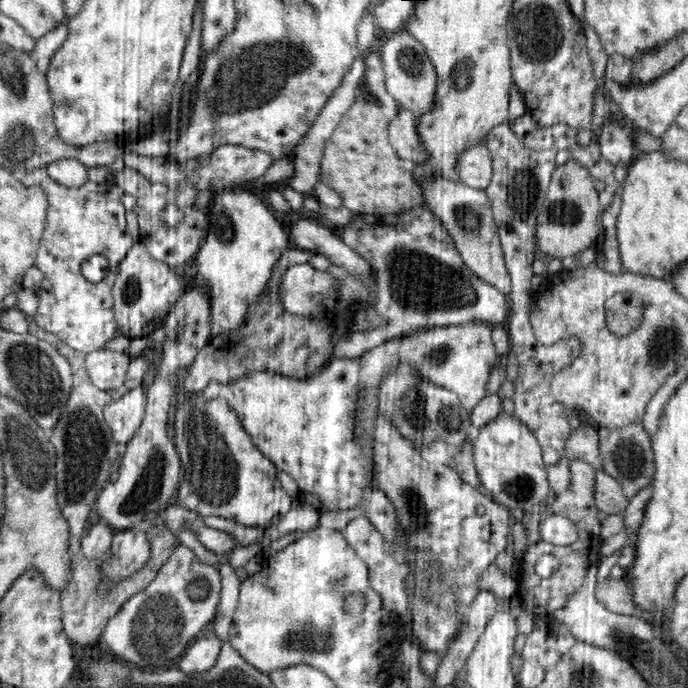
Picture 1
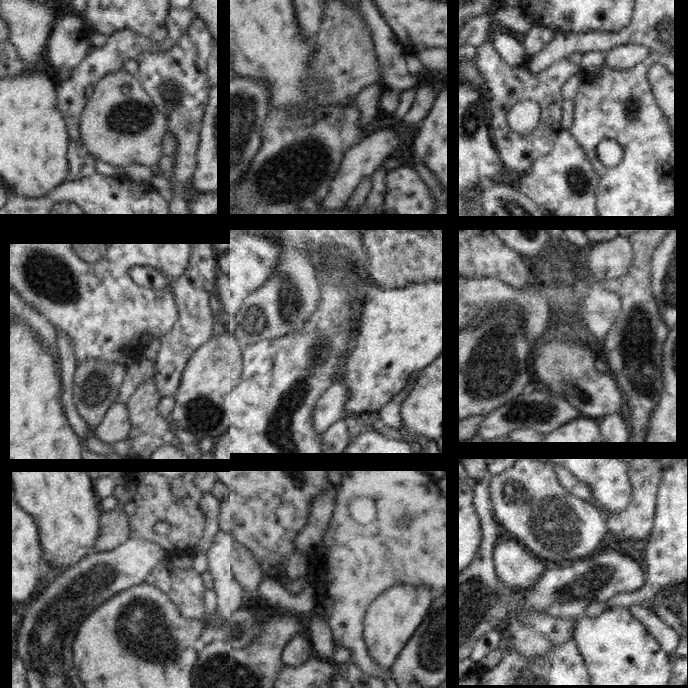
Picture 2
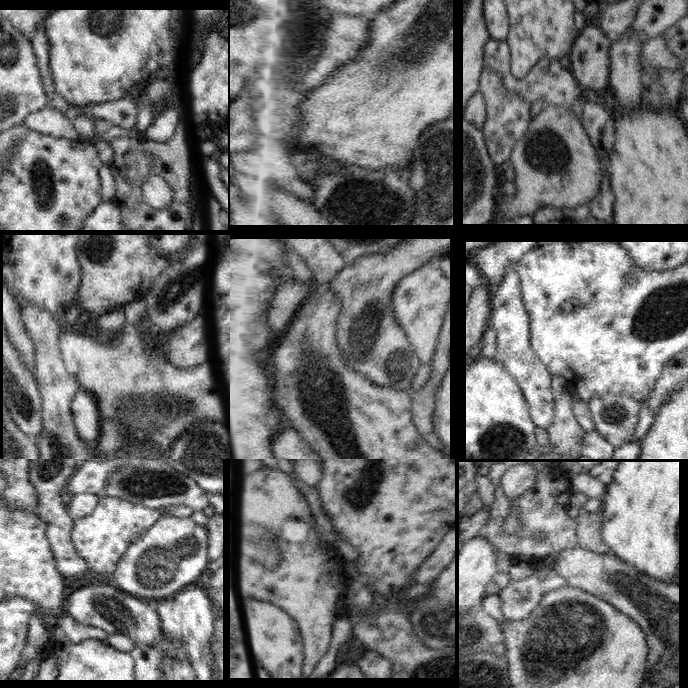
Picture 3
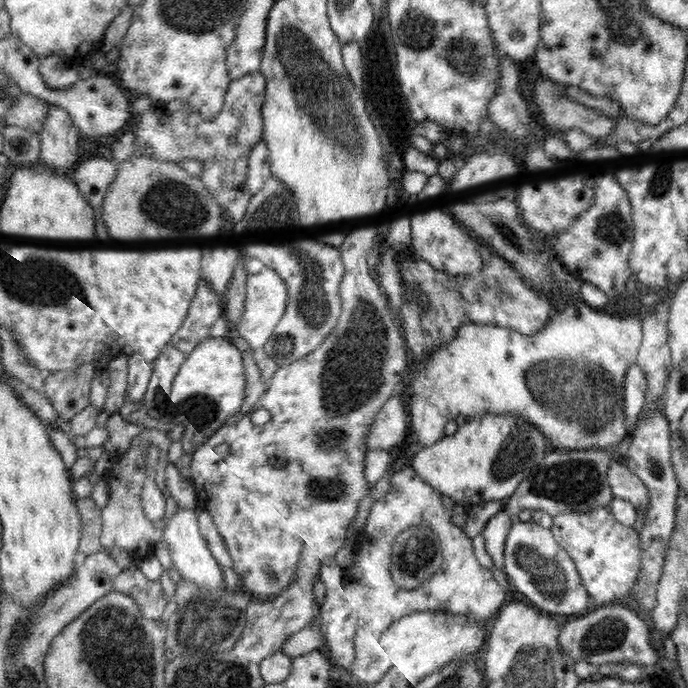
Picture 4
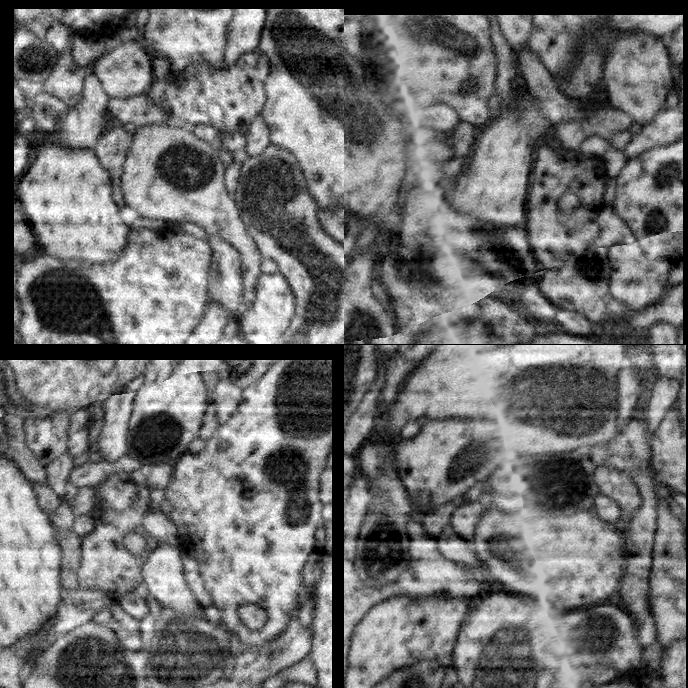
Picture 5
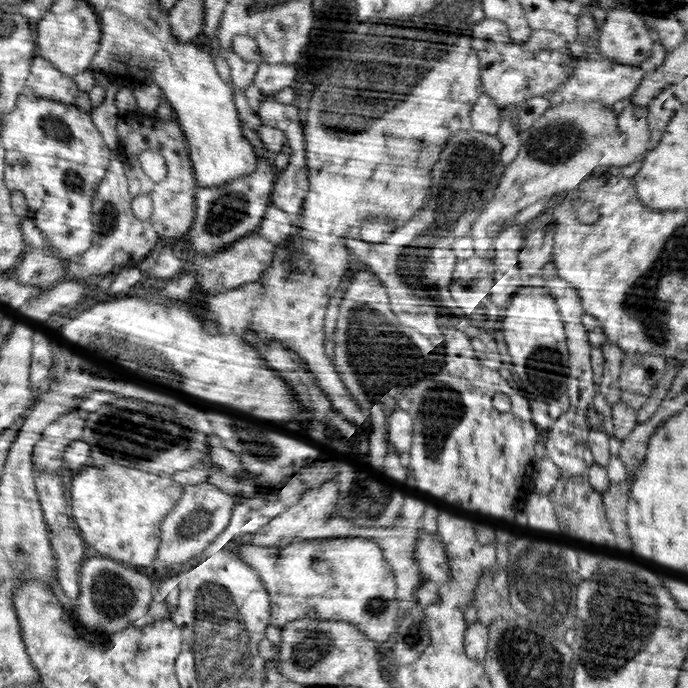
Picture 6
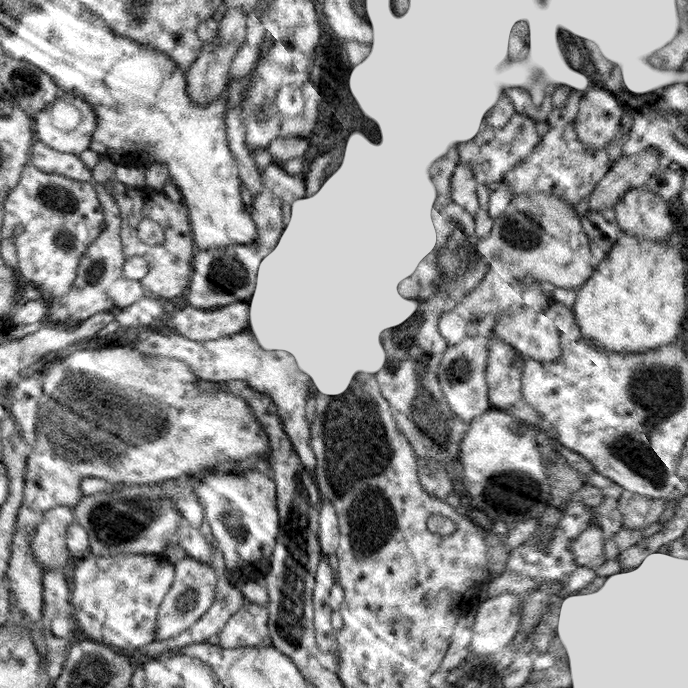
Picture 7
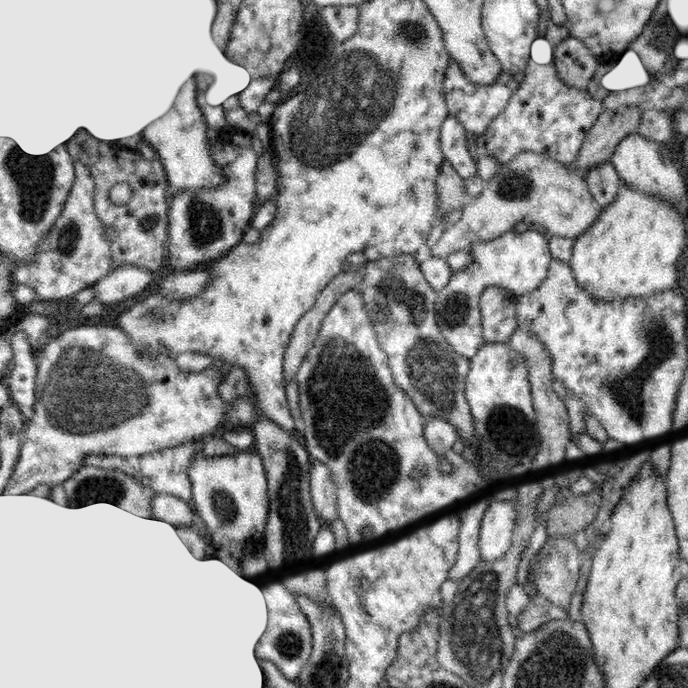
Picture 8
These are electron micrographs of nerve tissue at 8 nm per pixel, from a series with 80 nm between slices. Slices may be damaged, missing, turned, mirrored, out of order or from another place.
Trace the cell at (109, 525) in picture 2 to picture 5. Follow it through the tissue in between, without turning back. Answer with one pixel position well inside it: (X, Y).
(70, 544)

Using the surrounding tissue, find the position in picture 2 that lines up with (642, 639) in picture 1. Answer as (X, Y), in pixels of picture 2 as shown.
(79, 577)

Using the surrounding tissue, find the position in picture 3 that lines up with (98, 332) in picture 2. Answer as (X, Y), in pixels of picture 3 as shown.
(616, 360)

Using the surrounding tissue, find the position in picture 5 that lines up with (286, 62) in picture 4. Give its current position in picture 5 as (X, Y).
(282, 43)

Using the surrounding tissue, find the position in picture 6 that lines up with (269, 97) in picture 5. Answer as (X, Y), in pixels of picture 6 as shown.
(476, 69)

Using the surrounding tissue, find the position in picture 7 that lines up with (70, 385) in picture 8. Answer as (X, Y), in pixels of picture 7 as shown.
(68, 408)

